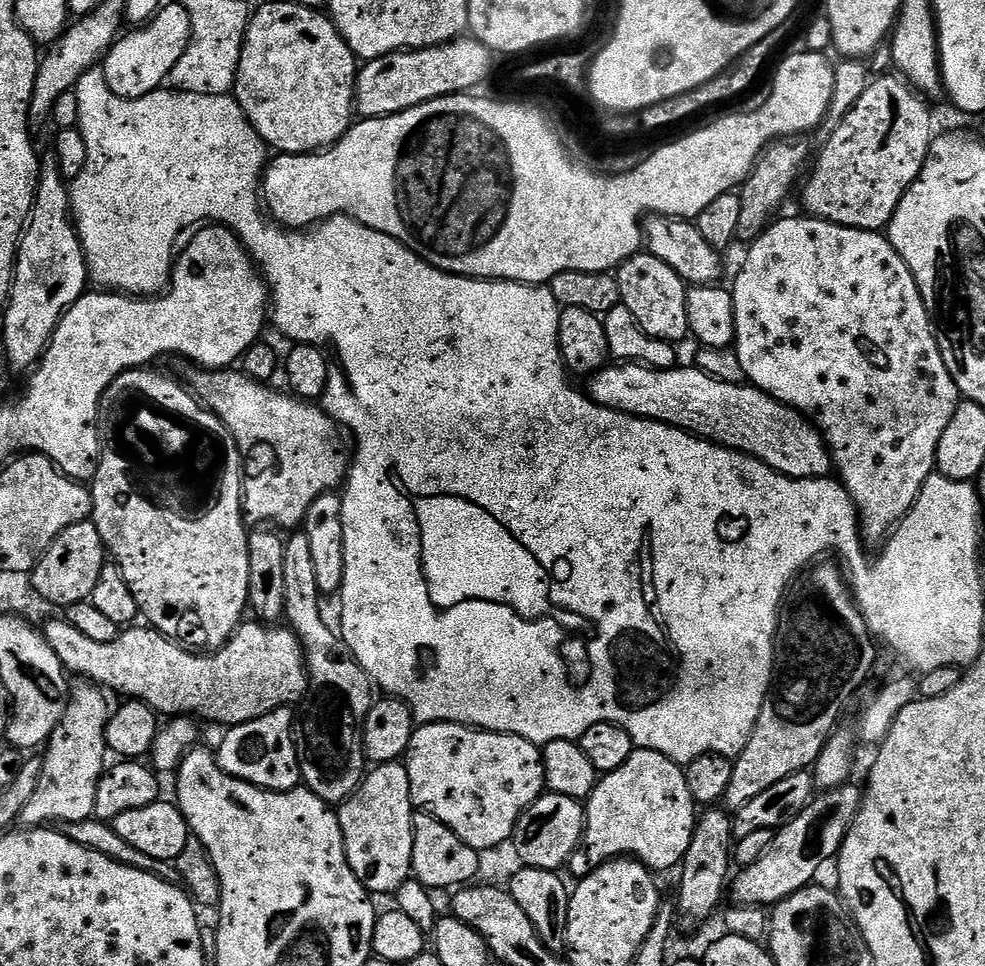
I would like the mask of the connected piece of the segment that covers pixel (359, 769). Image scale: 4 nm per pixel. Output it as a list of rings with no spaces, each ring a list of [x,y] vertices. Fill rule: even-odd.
[[[302,530],[293,531],[289,536],[292,537],[284,540],[282,558],[282,575],[286,581],[284,612],[304,649],[308,670],[308,690],[295,713],[292,737],[296,740],[303,787],[309,788],[325,804],[339,806],[360,787],[360,781],[366,775],[366,757],[358,721],[373,706],[374,685],[352,659],[343,639],[333,629],[332,633],[320,617],[322,594],[314,582],[310,538],[306,538]]]

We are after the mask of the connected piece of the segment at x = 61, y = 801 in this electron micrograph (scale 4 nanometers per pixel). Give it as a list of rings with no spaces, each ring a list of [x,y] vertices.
[[[88,686],[88,689],[80,688],[71,693],[66,714],[58,722],[51,736],[46,741],[48,753],[42,756],[40,766],[40,781],[26,806],[22,810],[19,823],[24,826],[48,826],[51,820],[60,820],[61,825],[82,822],[93,819],[96,810],[96,795],[98,794],[98,782],[106,771],[104,756],[106,757],[106,745],[104,742],[104,727],[108,724],[110,707],[109,697],[99,687]]]

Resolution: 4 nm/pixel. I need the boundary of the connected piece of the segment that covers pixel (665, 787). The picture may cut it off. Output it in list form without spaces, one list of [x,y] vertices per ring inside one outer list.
[[[636,748],[630,758],[626,758],[626,762],[618,766],[618,770],[603,773],[587,798],[582,851],[572,853],[571,867],[591,870],[609,860],[635,858],[656,874],[667,868],[675,869],[683,861],[686,850],[690,850],[698,819],[698,805],[690,794],[684,774],[685,769],[666,758],[666,754],[658,754],[645,748]]]

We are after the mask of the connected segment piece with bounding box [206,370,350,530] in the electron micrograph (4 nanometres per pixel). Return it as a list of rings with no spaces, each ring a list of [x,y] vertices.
[[[220,370],[213,376],[216,392],[206,399],[207,407],[225,429],[228,427],[227,435],[244,459],[243,515],[252,521],[269,512],[288,530],[295,529],[317,497],[345,483],[350,456],[344,453],[341,429],[323,407],[271,392],[267,383],[252,380],[243,371]]]

